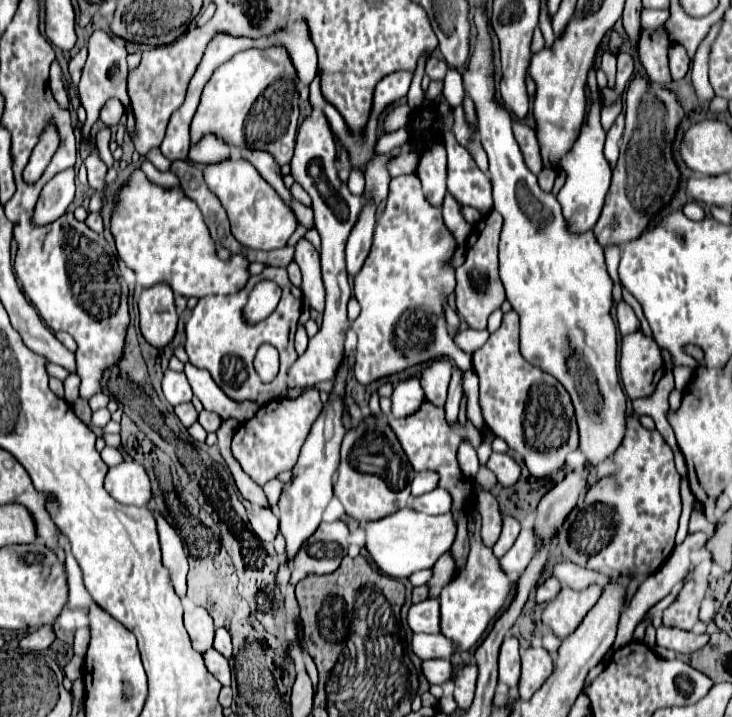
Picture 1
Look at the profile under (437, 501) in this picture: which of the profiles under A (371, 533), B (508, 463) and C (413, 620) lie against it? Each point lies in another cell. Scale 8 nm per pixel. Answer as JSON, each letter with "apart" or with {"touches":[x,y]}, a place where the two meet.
{"A":{"touches":[427,514]},"B":"apart","C":"apart"}

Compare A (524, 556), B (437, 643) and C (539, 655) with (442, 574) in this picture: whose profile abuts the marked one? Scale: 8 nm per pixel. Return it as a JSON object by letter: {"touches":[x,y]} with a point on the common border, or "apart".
{"A":"apart","B":"apart","C":"apart"}

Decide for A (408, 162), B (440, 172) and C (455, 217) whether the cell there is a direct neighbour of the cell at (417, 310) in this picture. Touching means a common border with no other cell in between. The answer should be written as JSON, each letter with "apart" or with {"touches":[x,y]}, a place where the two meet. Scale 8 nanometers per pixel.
{"A":{"touches":[403,174]},"B":{"touches":[423,193]},"C":{"touches":[446,227]}}

